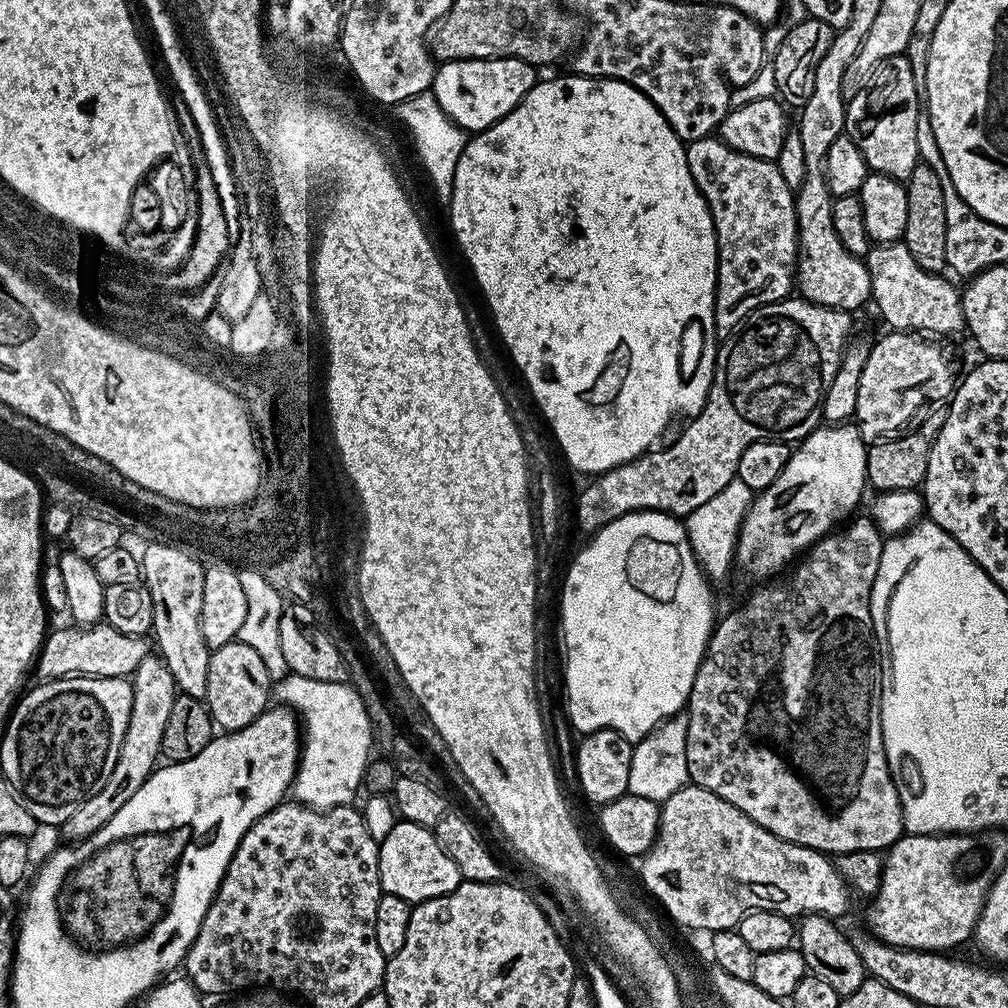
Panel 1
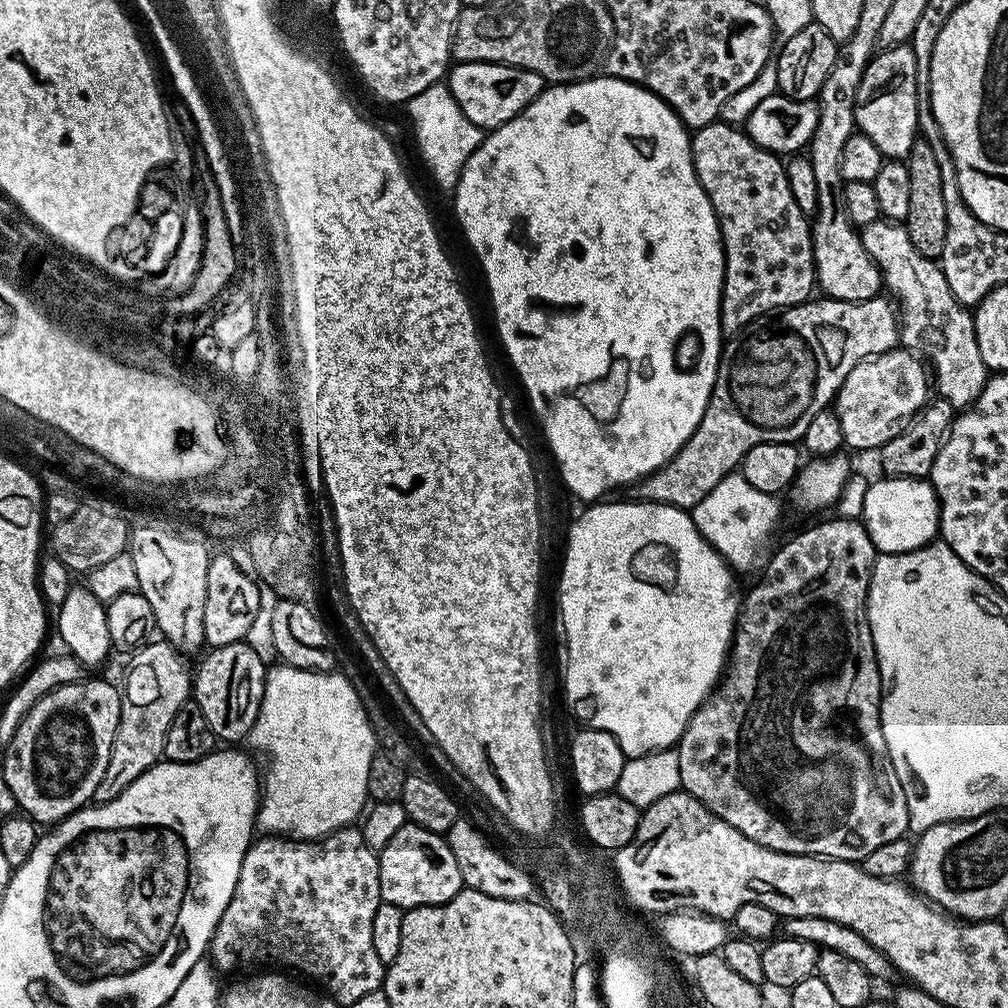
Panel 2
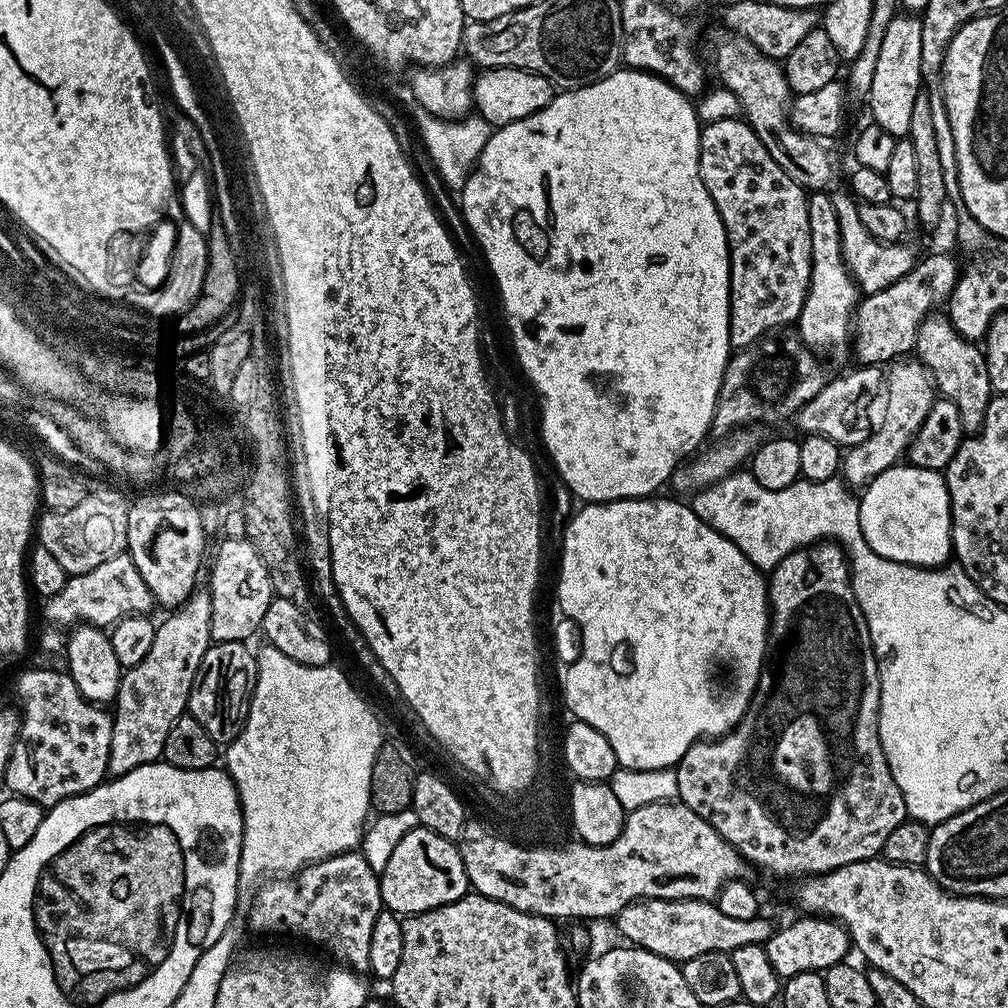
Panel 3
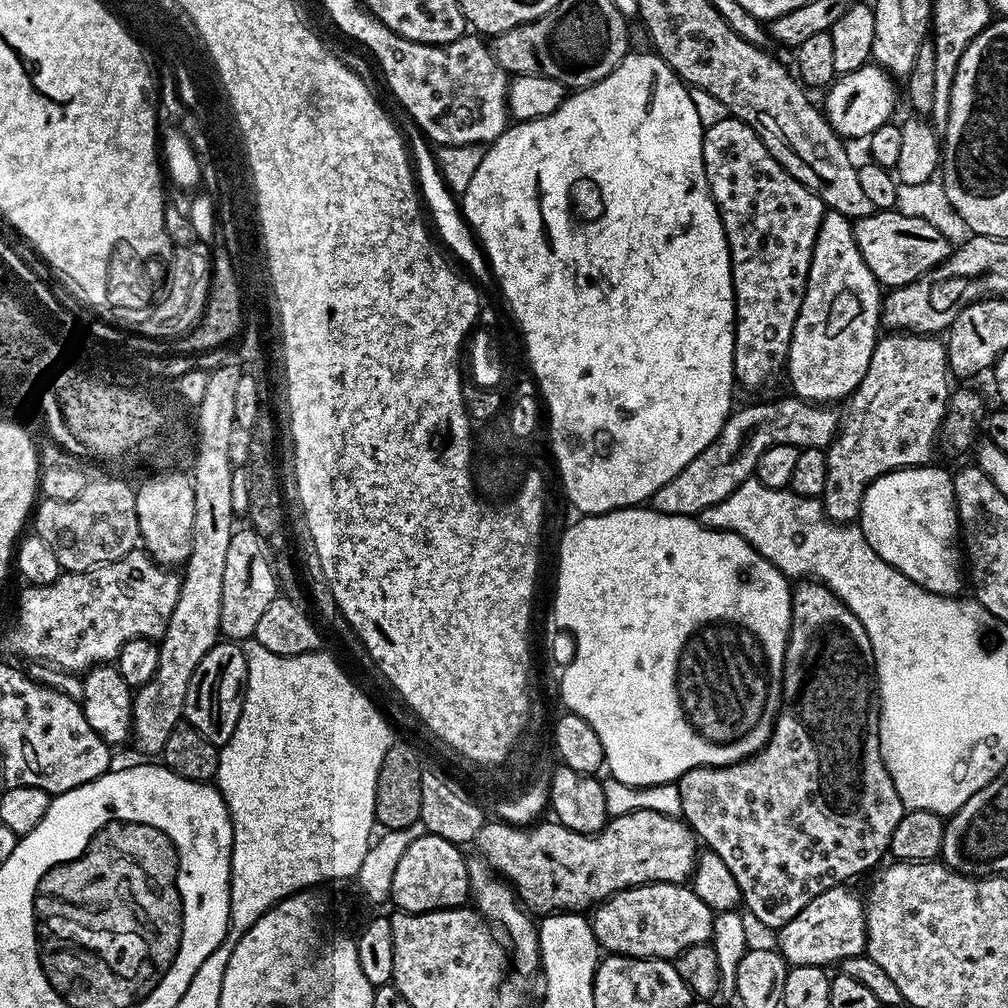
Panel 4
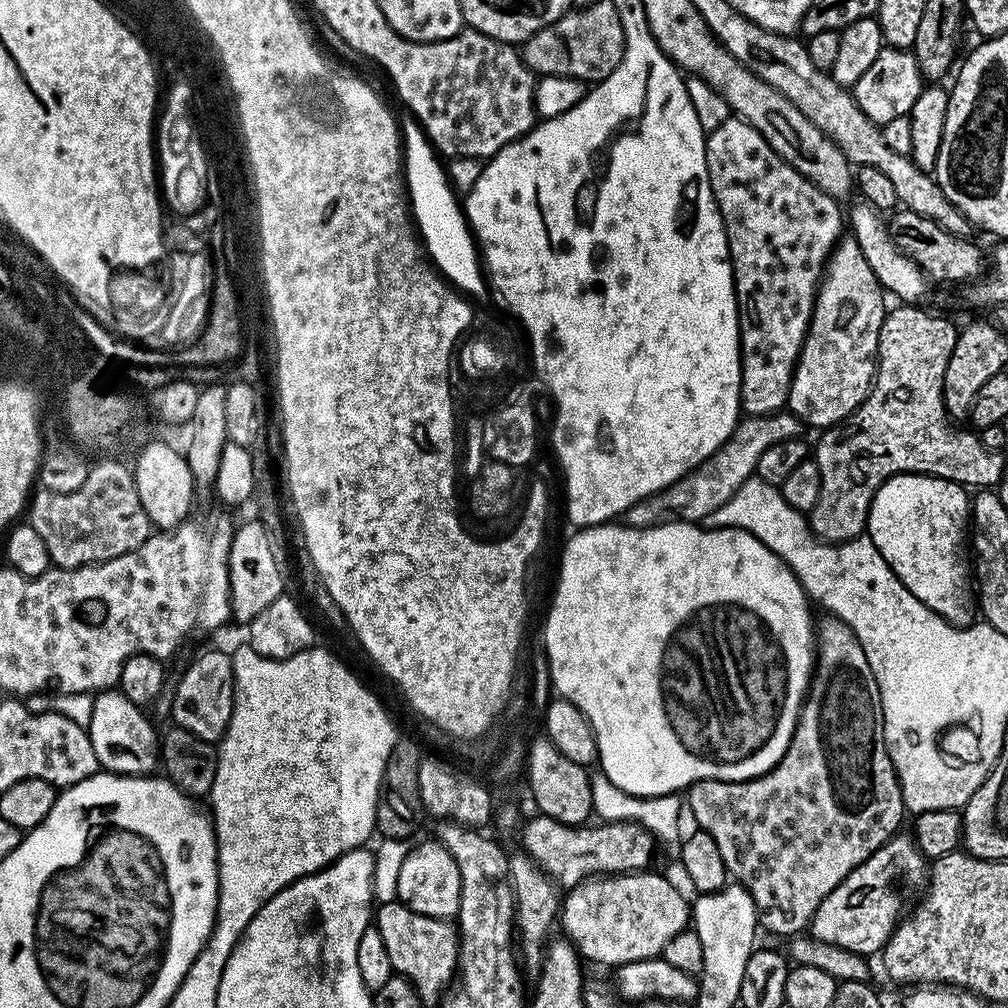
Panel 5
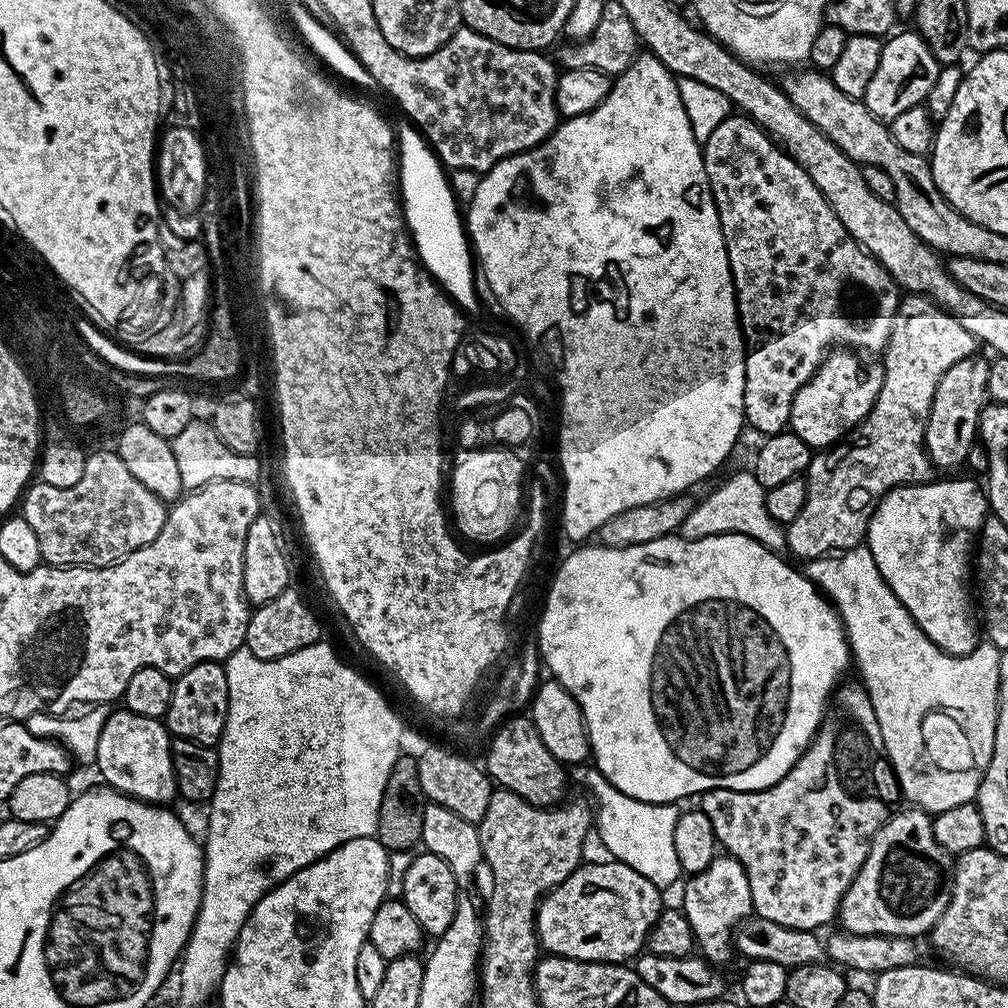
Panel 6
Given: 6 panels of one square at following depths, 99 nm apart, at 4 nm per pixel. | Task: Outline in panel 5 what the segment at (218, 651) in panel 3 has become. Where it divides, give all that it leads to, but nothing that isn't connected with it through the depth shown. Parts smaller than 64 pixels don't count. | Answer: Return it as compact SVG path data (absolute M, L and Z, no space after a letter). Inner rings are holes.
M204 652L184 673L176 684L176 692L171 693L172 711L170 713L175 727L190 730L203 740L219 741L228 729L230 714L234 706L234 670L231 655L224 652Z

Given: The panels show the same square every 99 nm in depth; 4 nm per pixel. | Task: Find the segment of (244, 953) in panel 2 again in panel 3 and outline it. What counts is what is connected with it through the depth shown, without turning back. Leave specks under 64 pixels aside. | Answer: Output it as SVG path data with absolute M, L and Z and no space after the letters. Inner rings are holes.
M353 850L351 852L340 852L337 856L331 856L325 860L319 860L313 864L307 864L306 867L301 868L299 872L295 873L292 878L269 878L259 885L251 893L252 905L248 908L248 916L246 915L246 924L249 929L252 928L256 932L273 932L276 936L284 936L289 932L292 936L301 936L304 940L309 940L312 944L317 944L320 948L325 948L326 951L332 952L331 959L339 962L341 965L347 966L356 974L364 974L368 972L370 966L370 933L374 931L374 918L378 918L378 914L382 910L380 903L380 877L374 871L370 863L367 862L360 850Z

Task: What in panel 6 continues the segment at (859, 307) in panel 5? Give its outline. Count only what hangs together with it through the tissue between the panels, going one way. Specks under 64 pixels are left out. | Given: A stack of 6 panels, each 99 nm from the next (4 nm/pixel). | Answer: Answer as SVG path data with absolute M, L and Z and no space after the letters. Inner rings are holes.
M832 350L818 366L816 373L794 394L794 402L790 406L788 428L806 446L814 450L831 448L847 437L870 414L874 402L880 393L880 385L874 379L864 376L864 368L860 365L861 357L852 350Z

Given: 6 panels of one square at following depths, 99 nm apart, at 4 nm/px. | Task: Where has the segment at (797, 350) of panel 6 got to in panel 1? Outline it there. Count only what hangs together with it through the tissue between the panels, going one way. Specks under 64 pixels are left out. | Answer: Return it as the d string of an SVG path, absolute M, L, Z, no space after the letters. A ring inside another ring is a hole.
M713 134L703 136L697 140L687 141L684 153L686 154L686 166L690 166L690 174L698 186L698 190L702 194L706 206L710 210L712 221L714 222L714 230L716 231L716 301L714 302L714 326L716 327L717 337L723 338L730 335L754 310L758 310L767 304L772 304L775 300L789 299L791 292L788 291L793 291L796 282L796 261L798 259L796 198L794 189L786 186L786 181L783 180L782 174L775 162L763 160L762 158L754 158L750 154L742 154L729 146L725 140L720 139L719 135Z

